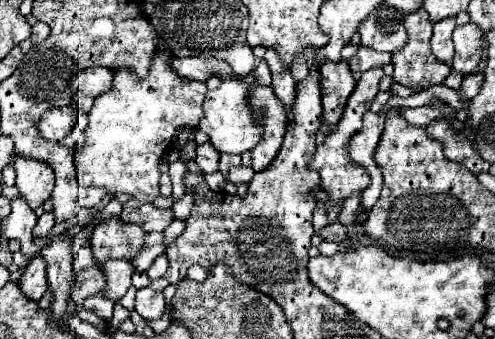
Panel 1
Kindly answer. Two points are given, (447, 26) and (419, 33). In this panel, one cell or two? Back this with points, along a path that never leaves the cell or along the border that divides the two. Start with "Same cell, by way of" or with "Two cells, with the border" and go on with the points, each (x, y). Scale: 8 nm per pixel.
Two cells, with the border (433, 24), (433, 33), (430, 41), (432, 53), (436, 56), (436, 59), (439, 62), (451, 66)

